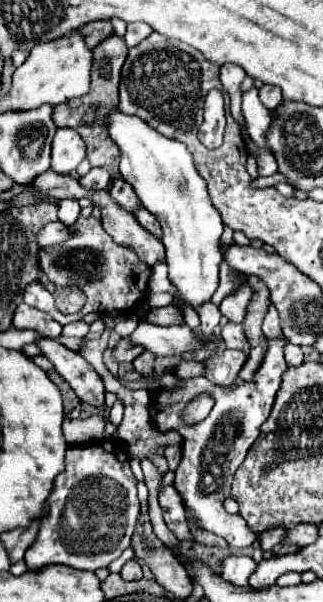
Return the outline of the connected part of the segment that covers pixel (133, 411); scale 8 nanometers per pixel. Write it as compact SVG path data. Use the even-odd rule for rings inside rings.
M111 380L109 388L117 394L117 398L125 406L125 418L117 430L119 442L123 442L123 448L127 454L137 456L139 460L145 456L151 456L151 450L165 444L181 444L179 434L163 434L149 426L149 406L151 396L147 390L127 390L119 380Z

